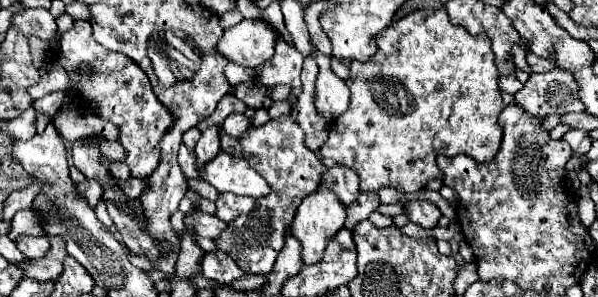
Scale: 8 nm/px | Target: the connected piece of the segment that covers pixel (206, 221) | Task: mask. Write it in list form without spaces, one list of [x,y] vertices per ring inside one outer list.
[[[199,213],[199,217],[185,217],[185,225],[195,225],[195,233],[199,233],[201,237],[209,237],[209,239],[217,239],[221,235],[221,231],[227,229],[227,223],[223,223],[221,219],[217,219],[215,215],[205,215]]]

